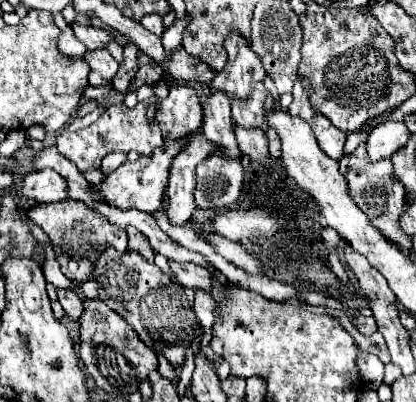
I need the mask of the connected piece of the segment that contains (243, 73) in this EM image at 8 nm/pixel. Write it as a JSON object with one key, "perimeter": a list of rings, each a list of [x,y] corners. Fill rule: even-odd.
{"perimeter":[[[231,31],[225,37],[223,47],[227,51],[227,63],[223,71],[215,73],[213,87],[227,91],[227,95],[237,95],[243,99],[249,95],[255,81],[265,79],[265,69],[257,53],[251,49],[249,41],[237,31]]]}

